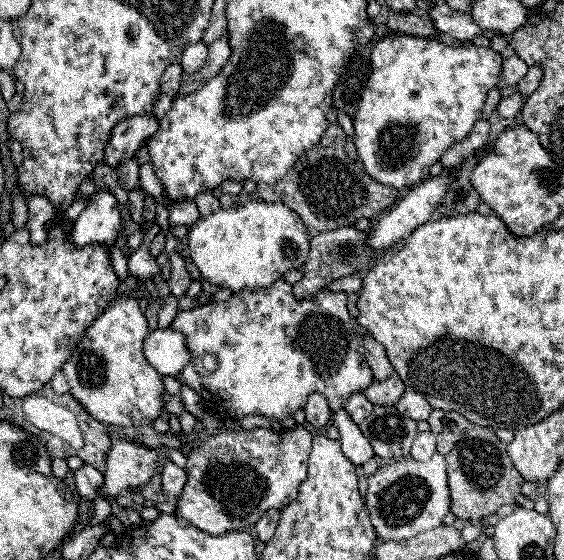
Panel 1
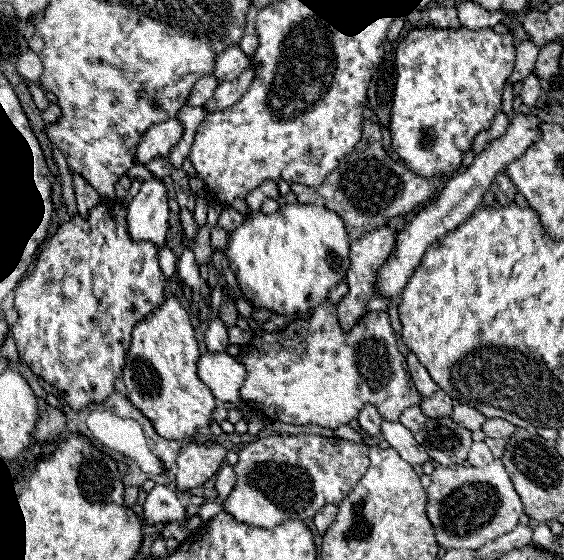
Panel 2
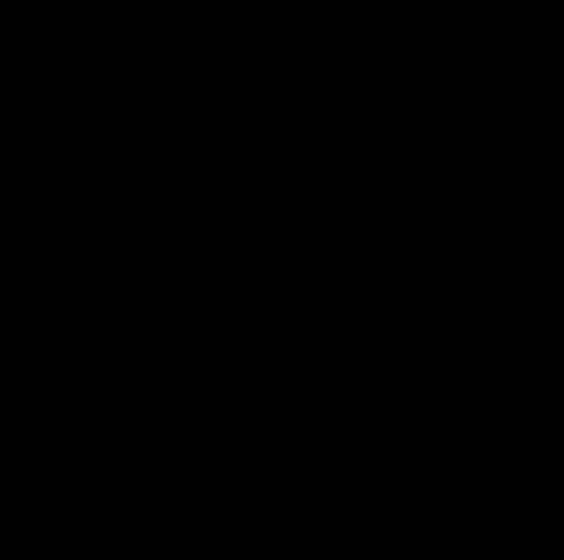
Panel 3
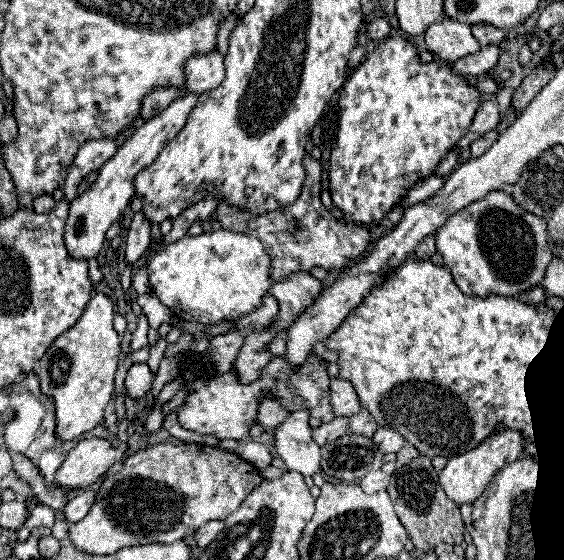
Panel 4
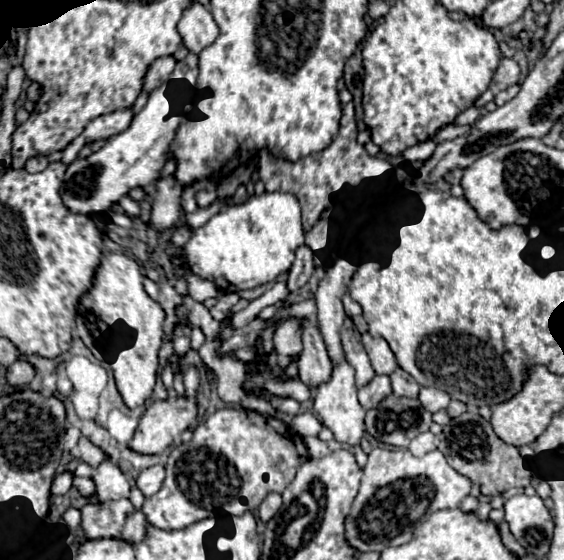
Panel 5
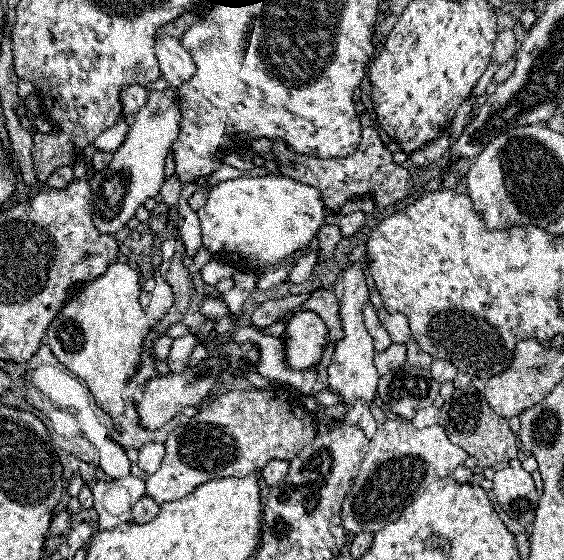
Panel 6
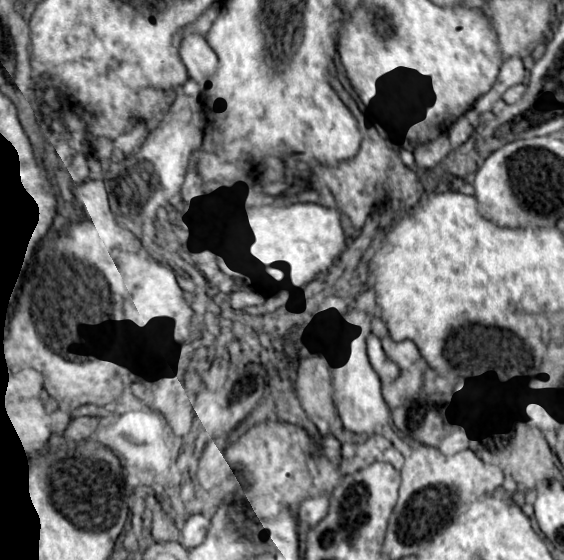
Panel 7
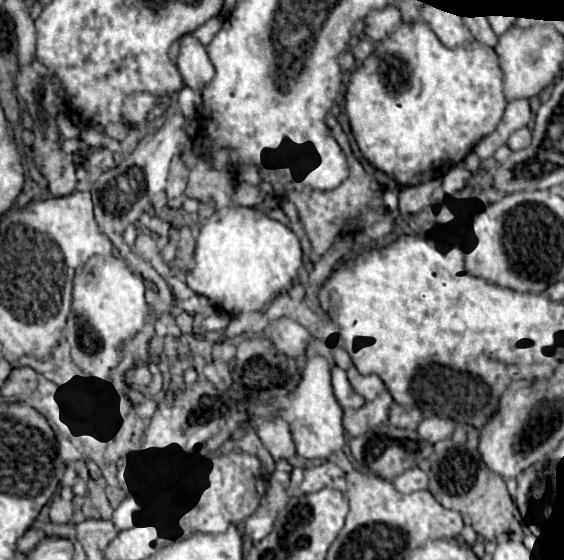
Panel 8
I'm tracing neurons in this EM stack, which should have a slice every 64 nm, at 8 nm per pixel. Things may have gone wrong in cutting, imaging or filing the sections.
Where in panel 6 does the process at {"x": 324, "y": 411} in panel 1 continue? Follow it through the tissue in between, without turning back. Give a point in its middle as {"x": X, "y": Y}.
{"x": 323, "y": 303}

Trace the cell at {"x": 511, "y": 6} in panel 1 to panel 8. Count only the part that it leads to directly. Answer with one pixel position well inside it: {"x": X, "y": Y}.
{"x": 444, "y": 20}

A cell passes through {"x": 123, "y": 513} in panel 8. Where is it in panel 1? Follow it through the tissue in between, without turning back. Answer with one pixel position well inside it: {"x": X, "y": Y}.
{"x": 173, "y": 477}

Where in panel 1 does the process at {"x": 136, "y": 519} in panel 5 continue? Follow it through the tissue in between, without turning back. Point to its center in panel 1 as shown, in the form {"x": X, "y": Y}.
{"x": 89, "y": 480}

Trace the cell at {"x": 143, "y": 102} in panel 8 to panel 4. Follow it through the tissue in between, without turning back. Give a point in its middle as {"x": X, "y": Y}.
{"x": 154, "y": 106}

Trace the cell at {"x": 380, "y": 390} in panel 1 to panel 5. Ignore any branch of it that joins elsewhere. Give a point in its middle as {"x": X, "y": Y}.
{"x": 403, "y": 385}

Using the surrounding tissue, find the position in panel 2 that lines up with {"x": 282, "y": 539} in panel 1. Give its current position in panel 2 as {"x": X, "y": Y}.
{"x": 342, "y": 538}

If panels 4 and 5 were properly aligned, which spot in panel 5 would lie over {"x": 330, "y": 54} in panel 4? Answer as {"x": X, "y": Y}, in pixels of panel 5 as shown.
{"x": 349, "y": 12}

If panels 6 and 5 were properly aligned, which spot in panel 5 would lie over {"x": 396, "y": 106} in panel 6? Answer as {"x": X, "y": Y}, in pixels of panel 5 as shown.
{"x": 383, "y": 95}

